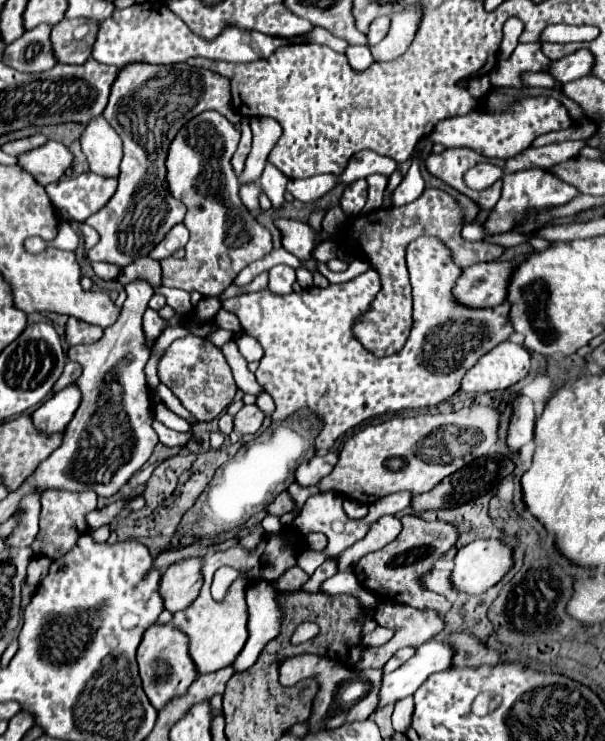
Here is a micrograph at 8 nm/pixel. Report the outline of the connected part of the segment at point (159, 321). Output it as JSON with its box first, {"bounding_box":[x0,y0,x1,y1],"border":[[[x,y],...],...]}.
{"bounding_box":[143,309,181,343],"border":[[[147,309],[145,315],[143,315],[143,331],[145,331],[145,337],[147,337],[149,343],[153,343],[167,327],[179,327],[179,325],[181,325],[181,315],[179,313],[171,319],[163,319],[157,311]]]}

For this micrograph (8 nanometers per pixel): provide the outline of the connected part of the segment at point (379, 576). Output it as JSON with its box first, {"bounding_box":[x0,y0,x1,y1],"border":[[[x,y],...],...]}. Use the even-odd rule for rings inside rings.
{"bounding_box":[355,515,457,617],"border":[[[413,515],[401,517],[401,523],[403,523],[403,529],[395,541],[391,541],[389,545],[385,545],[383,549],[379,549],[375,553],[367,553],[365,557],[361,557],[355,563],[357,581],[372,592],[389,596],[394,592],[393,601],[397,601],[397,603],[405,603],[405,605],[417,607],[421,611],[437,611],[437,615],[445,617],[451,609],[451,603],[445,601],[443,595],[421,589],[417,585],[417,577],[427,573],[431,569],[431,563],[435,559],[439,559],[457,541],[457,531],[455,531],[455,527],[449,527],[449,523],[423,521]],[[391,583],[395,583],[399,587],[391,589]]]}

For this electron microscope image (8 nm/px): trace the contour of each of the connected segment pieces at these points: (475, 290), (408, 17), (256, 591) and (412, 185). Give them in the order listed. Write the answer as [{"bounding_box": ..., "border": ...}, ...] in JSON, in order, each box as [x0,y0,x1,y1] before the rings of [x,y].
[{"bounding_box":[453,257,523,307],"border":[[[517,257],[511,263],[489,261],[467,267],[457,279],[457,287],[453,287],[453,295],[457,295],[457,303],[465,303],[465,307],[497,307],[505,301],[507,283],[513,267],[523,257]]]},{"bounding_box":[371,7,421,61],"border":[[[413,7],[409,11],[393,15],[391,27],[389,27],[389,33],[385,35],[385,39],[371,47],[373,59],[375,61],[391,61],[391,59],[397,59],[399,55],[403,55],[413,41],[419,17],[421,17],[419,7]]]},{"bounding_box":[233,581,281,673],"border":[[[265,581],[253,583],[247,589],[249,639],[241,649],[241,655],[237,655],[237,659],[233,661],[233,667],[237,673],[249,669],[253,659],[259,657],[265,643],[269,643],[279,633],[279,627],[275,627],[275,613],[279,613],[279,619],[281,619],[281,611],[275,603],[275,595],[277,591],[273,589],[273,585]]]},{"bounding_box":[393,153,425,207],"border":[[[413,153],[413,163],[409,168],[409,175],[401,181],[401,185],[393,192],[393,206],[400,207],[415,201],[425,190],[425,182],[421,177],[420,165],[423,159],[417,159],[417,153]]]}]

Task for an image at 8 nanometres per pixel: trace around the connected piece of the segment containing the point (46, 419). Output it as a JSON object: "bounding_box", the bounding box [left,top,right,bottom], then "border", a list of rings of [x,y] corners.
{"bounding_box":[33,385,81,435],"border":[[[77,385],[65,387],[63,391],[51,395],[47,401],[43,401],[33,413],[33,425],[37,427],[37,431],[41,435],[53,435],[53,433],[61,433],[67,423],[73,419],[75,409],[79,407],[81,401],[81,393]]]}

